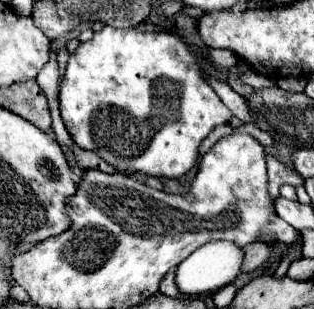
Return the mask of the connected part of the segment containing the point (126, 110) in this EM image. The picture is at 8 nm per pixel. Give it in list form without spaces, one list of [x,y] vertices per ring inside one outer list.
[[[103,27],[91,41],[81,43],[69,57],[61,81],[61,117],[73,141],[99,153],[123,171],[143,171],[153,177],[181,177],[197,165],[197,149],[213,127],[227,123],[233,113],[207,83],[197,53],[169,31],[139,31]]]

